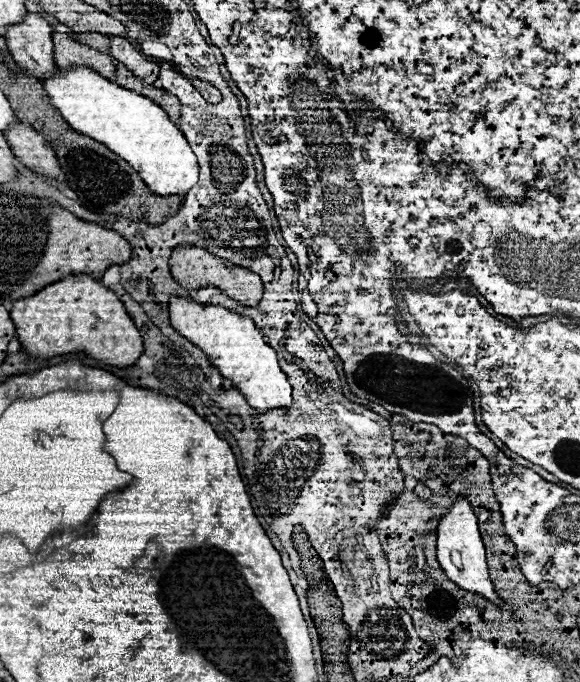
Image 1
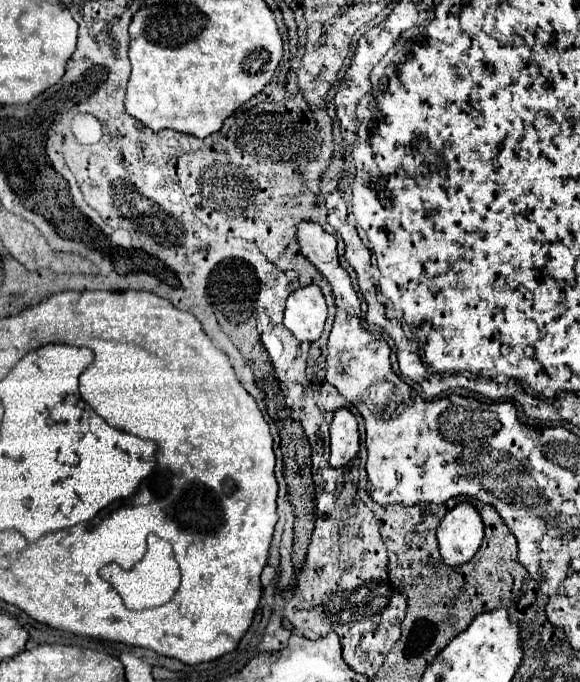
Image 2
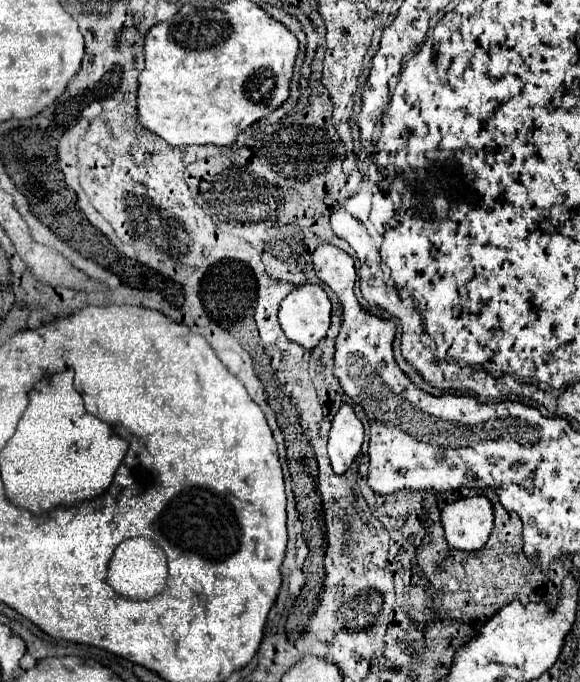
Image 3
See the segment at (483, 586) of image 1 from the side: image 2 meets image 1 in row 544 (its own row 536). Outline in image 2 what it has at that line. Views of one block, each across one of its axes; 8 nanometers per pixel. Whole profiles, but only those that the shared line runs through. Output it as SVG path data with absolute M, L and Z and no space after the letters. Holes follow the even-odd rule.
M462 502L448 510L438 526L440 554L448 566L468 562L480 548L484 524L478 510L470 502Z

